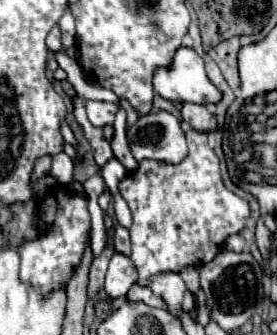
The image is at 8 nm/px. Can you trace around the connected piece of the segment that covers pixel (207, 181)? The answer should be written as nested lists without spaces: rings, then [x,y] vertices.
[[[187,130],[189,154],[179,164],[143,160],[139,168],[119,182],[119,192],[129,204],[133,226],[131,260],[137,268],[137,284],[149,286],[149,278],[163,272],[179,272],[187,266],[203,266],[221,250],[227,236],[241,232],[249,218],[249,204],[223,186],[219,158],[207,144],[207,134]]]

